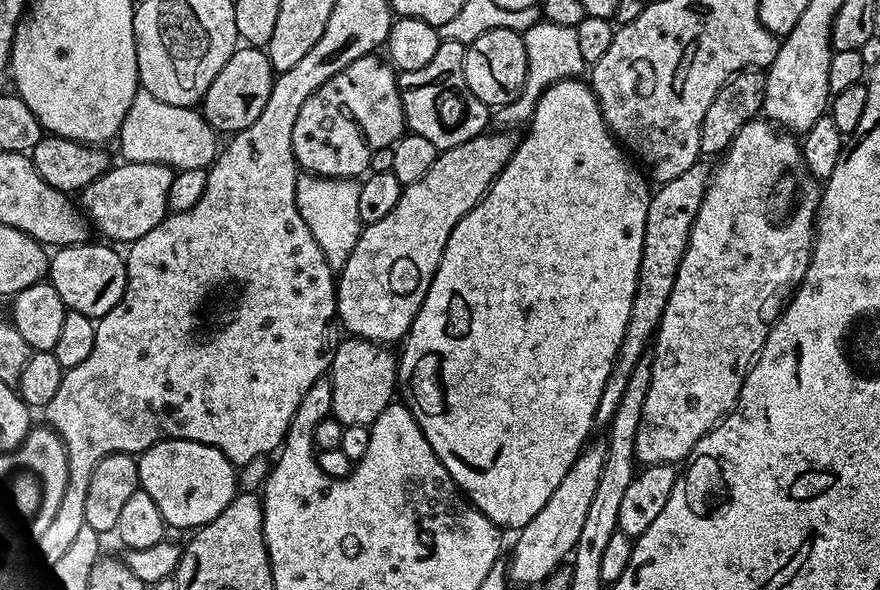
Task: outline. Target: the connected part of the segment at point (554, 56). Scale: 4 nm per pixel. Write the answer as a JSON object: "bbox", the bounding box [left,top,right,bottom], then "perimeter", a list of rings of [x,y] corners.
{"bbox":[495,19,586,130],"perimeter":[[[540,19],[537,24],[530,26],[522,34],[526,46],[526,86],[522,86],[522,94],[514,98],[507,106],[495,113],[496,120],[501,129],[512,130],[515,124],[527,125],[532,119],[532,112],[536,104],[542,98],[542,94],[550,86],[554,86],[563,80],[574,80],[583,77],[586,72],[586,65],[578,46],[578,34],[576,29],[570,26],[554,26],[554,22]]]}

